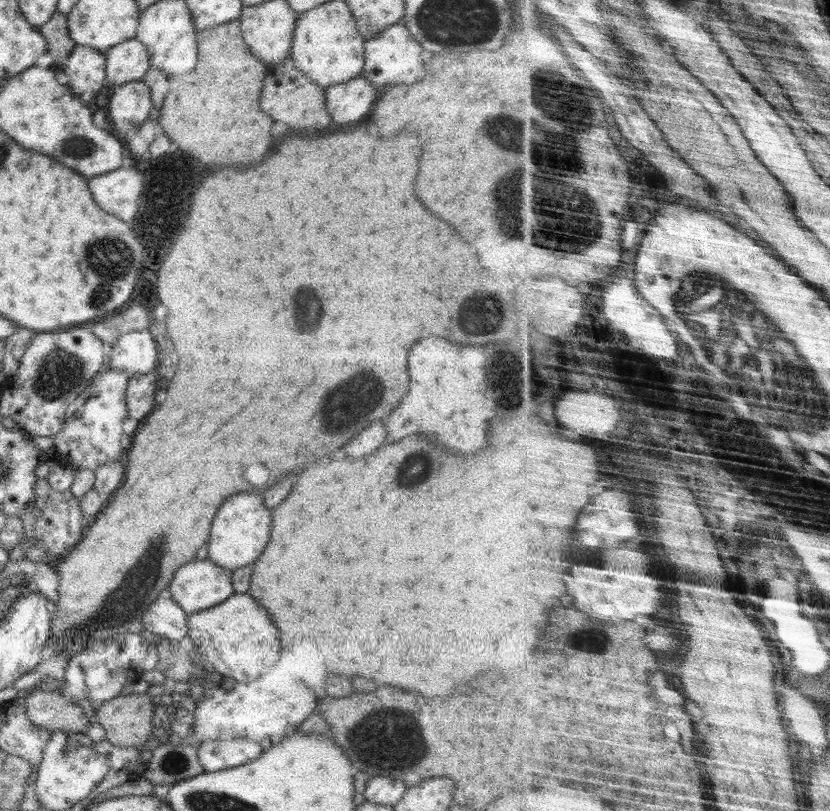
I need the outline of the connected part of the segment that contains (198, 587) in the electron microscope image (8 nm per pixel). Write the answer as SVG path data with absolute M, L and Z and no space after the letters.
M195 559L176 570L174 578L166 586L165 594L172 597L187 613L204 610L219 605L234 594L232 572L233 570L226 569L222 565L216 565L212 559Z

